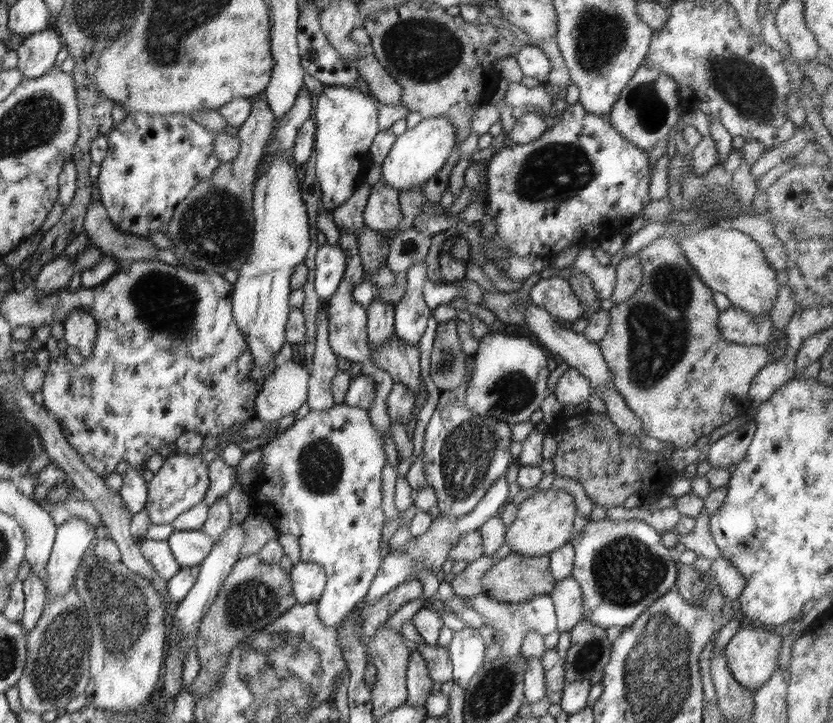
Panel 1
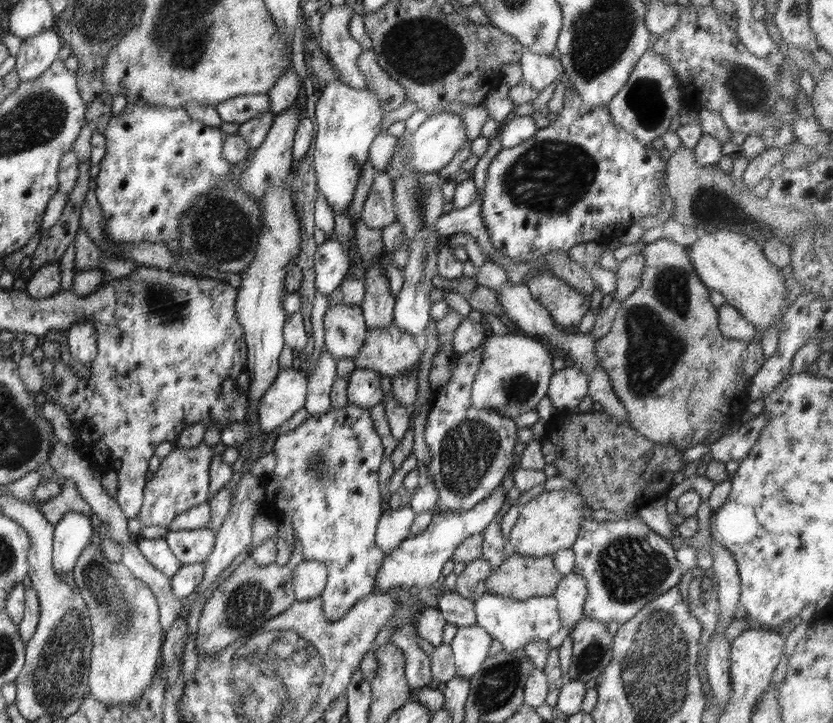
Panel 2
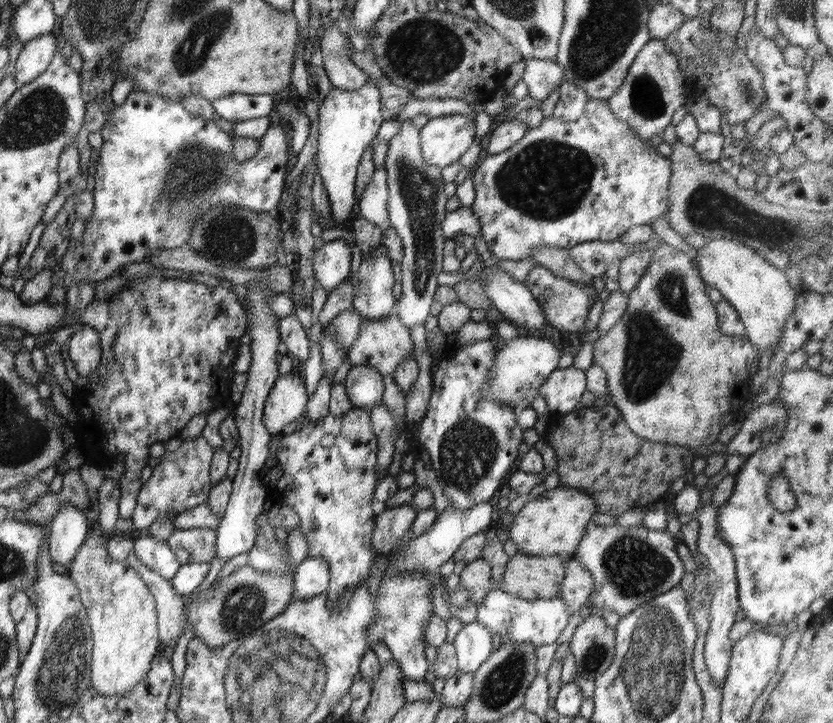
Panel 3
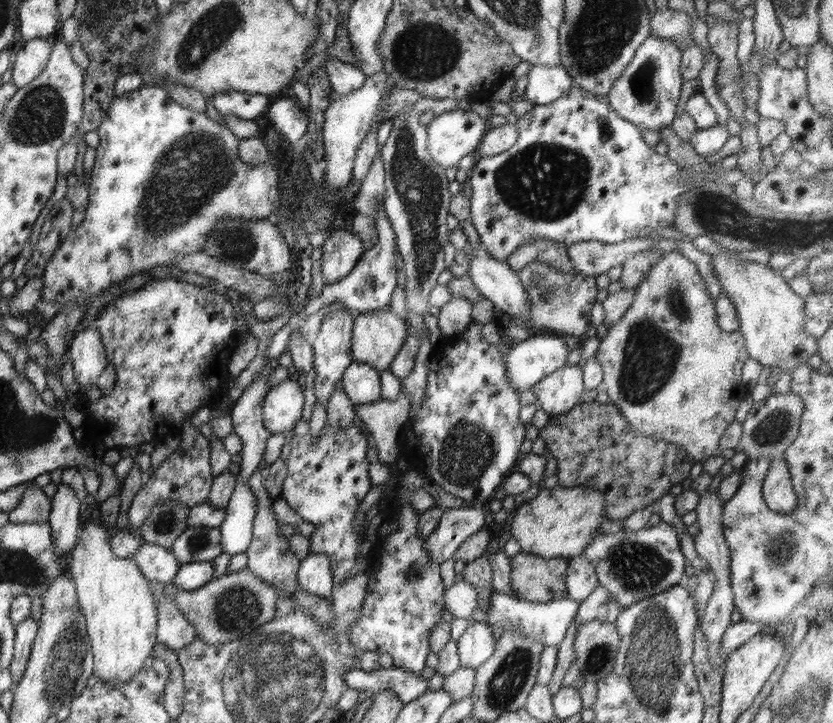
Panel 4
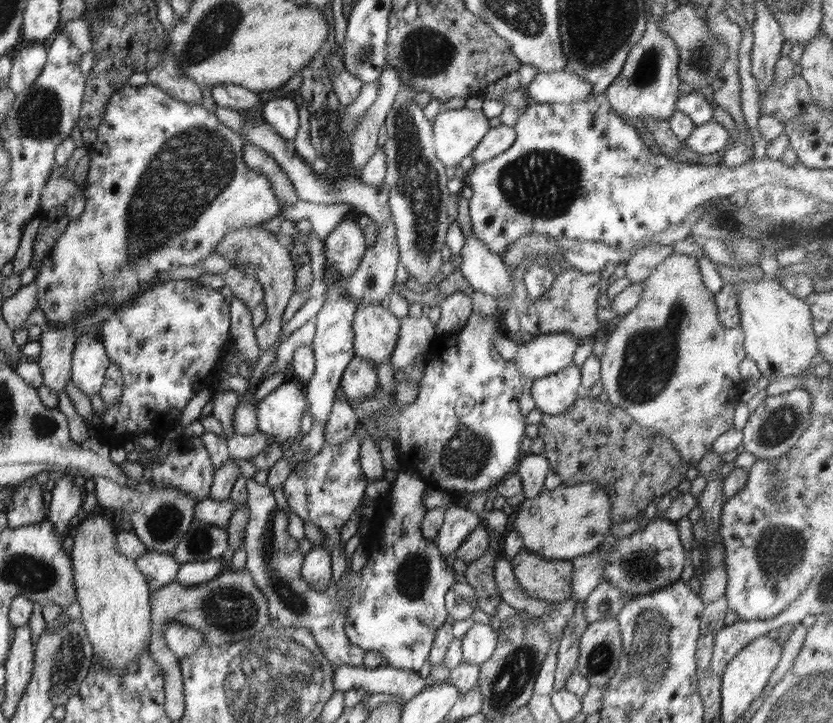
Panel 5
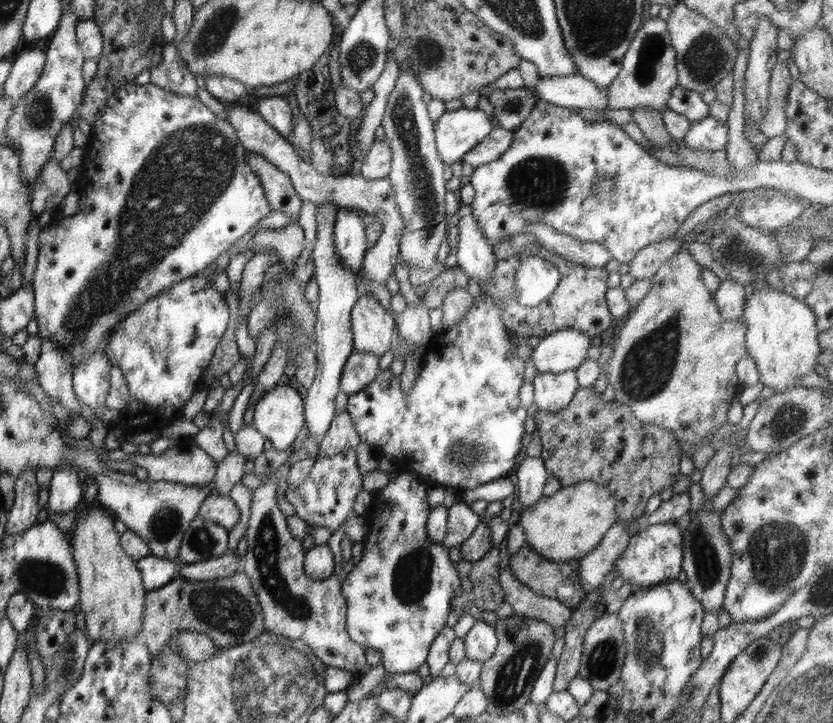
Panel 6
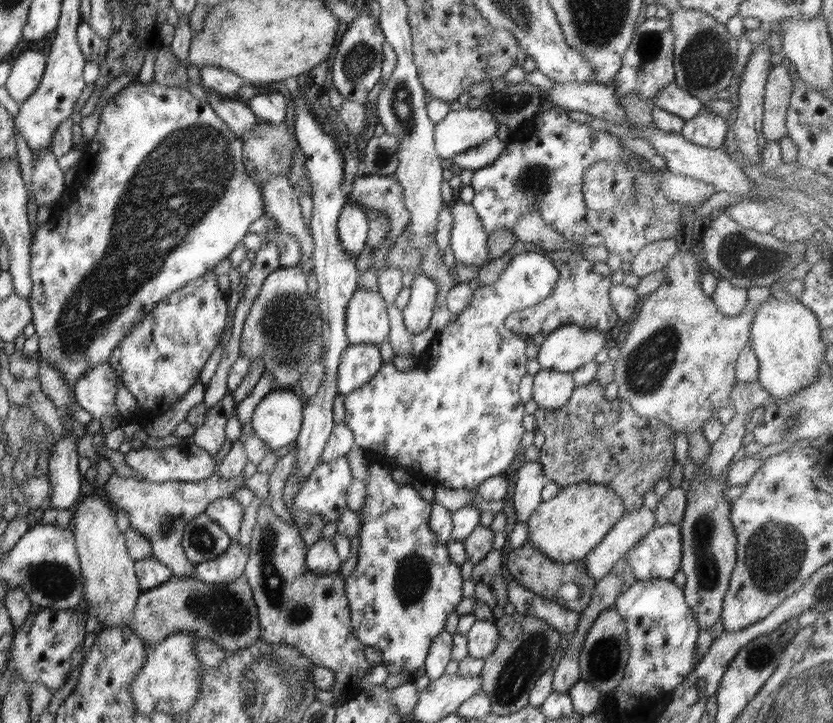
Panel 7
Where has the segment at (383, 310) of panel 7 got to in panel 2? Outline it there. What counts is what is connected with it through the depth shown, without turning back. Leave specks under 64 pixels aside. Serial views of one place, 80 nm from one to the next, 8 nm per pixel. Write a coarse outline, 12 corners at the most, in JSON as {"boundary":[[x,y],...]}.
{"boundary":[[387,327],[368,330],[358,368],[395,377],[418,367],[421,340]]}

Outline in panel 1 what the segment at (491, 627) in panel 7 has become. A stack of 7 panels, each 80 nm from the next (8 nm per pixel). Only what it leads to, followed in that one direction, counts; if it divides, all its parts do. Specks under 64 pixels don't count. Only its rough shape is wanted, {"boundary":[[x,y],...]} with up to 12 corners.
{"boundary":[[478,629],[457,630],[447,646],[453,681],[465,687],[485,663]]}

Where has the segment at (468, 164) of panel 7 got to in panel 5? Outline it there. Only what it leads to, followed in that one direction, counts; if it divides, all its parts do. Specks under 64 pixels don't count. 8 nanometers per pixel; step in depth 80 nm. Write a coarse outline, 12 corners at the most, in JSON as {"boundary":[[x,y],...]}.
{"boundary":[[492,127],[469,155],[475,165],[506,152],[514,127]]}

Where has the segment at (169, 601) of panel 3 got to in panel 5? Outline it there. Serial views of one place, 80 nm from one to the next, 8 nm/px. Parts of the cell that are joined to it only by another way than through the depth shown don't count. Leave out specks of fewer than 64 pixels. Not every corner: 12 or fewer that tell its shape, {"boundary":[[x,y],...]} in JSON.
{"boundary":[[169,622],[163,631],[178,659],[207,642],[199,630]]}

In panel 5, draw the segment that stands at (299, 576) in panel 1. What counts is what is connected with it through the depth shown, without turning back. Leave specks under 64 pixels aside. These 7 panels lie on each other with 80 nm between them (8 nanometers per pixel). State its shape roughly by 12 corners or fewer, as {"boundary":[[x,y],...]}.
{"boundary":[[320,546],[303,556],[301,573],[310,588],[332,580],[331,553]]}

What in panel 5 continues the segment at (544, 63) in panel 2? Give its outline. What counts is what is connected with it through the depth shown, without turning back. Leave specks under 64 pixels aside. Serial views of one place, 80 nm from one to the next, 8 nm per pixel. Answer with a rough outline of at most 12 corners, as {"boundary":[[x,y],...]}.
{"boundary":[[567,69],[539,72],[525,89],[534,103],[574,104],[593,95]]}

